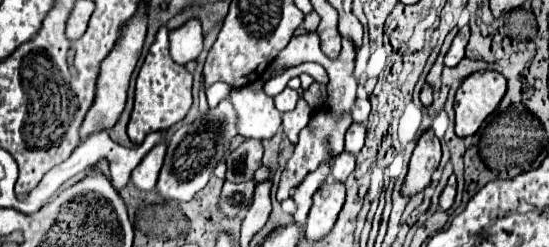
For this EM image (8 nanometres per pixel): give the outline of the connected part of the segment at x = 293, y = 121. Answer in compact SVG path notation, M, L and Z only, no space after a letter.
M300 97L300 99L298 99L298 105L296 105L296 109L294 109L294 111L284 113L282 127L284 127L286 137L288 137L292 143L296 143L298 133L308 125L310 113L312 113L312 107L306 103L306 99L304 99L304 97Z

